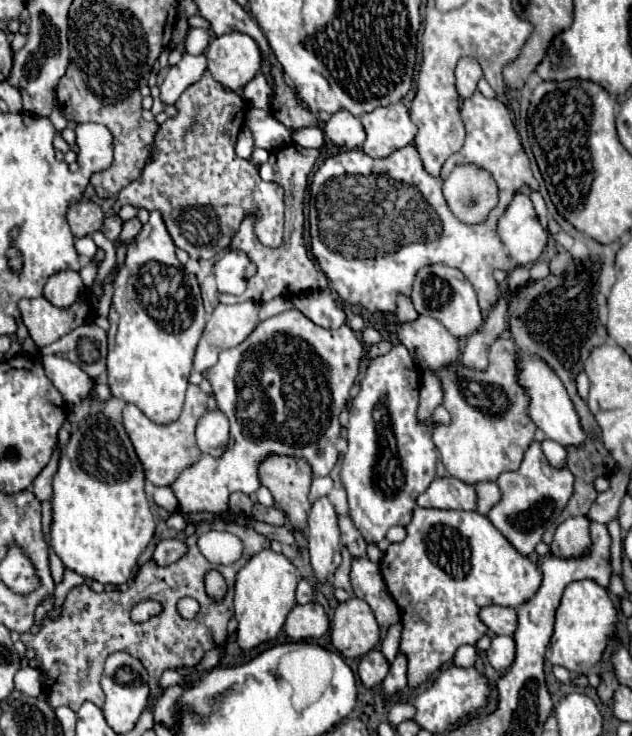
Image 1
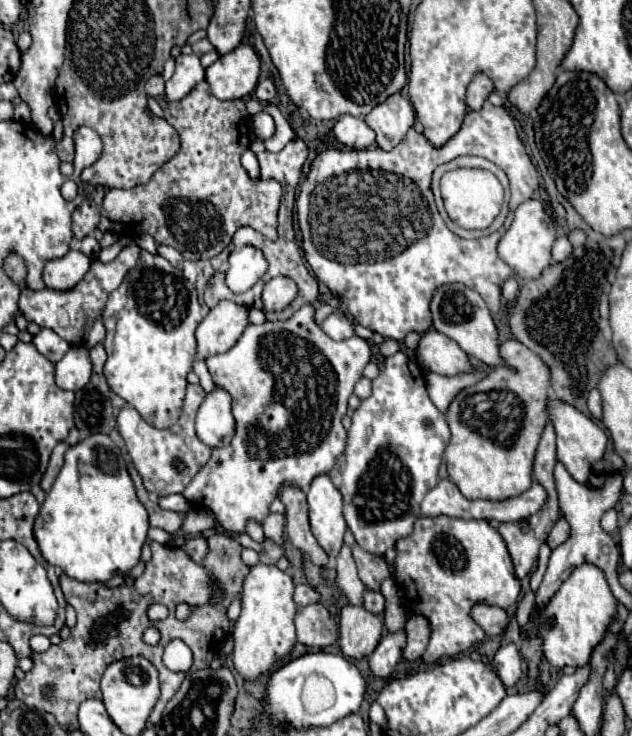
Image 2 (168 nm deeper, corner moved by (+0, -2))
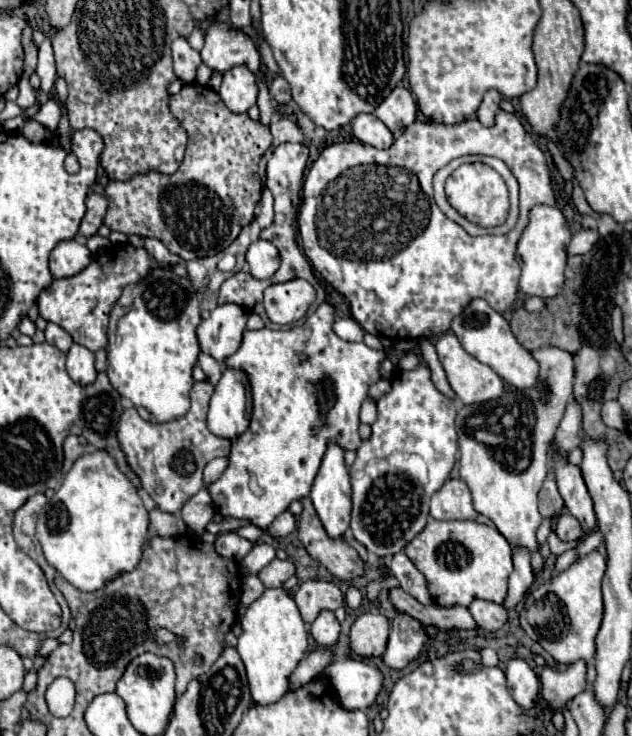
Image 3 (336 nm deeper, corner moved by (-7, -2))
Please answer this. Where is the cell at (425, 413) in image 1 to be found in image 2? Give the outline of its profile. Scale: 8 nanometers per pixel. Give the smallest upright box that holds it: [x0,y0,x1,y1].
[425,366,485,412]

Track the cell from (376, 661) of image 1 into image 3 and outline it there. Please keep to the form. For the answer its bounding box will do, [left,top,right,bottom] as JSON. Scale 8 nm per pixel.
[382,614,426,670]

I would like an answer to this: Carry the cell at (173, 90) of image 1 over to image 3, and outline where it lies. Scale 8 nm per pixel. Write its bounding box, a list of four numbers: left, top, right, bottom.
[172,38,202,84]

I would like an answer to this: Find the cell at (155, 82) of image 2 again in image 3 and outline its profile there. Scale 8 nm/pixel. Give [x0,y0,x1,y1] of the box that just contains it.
[104,84,272,260]

